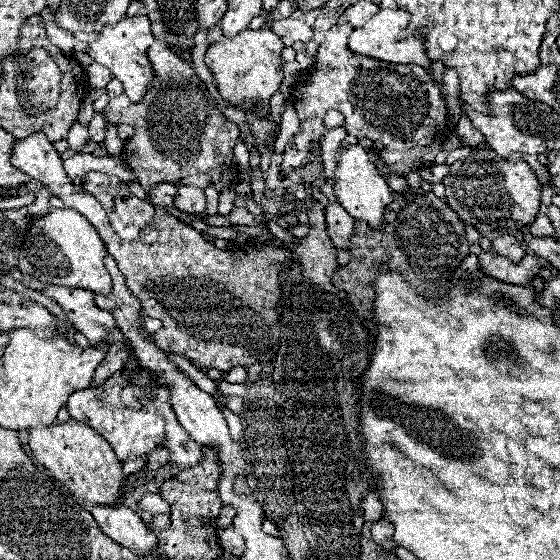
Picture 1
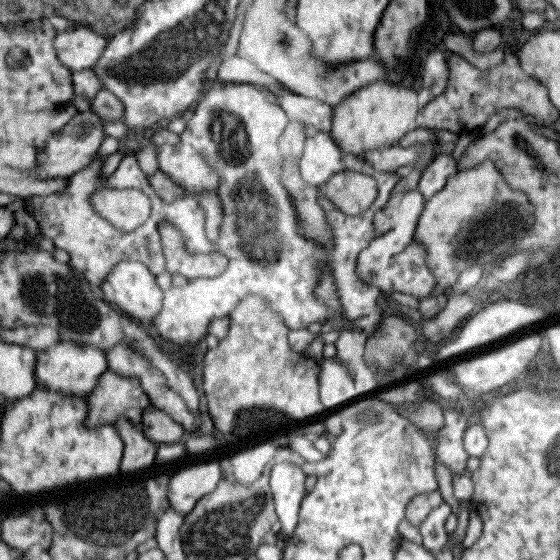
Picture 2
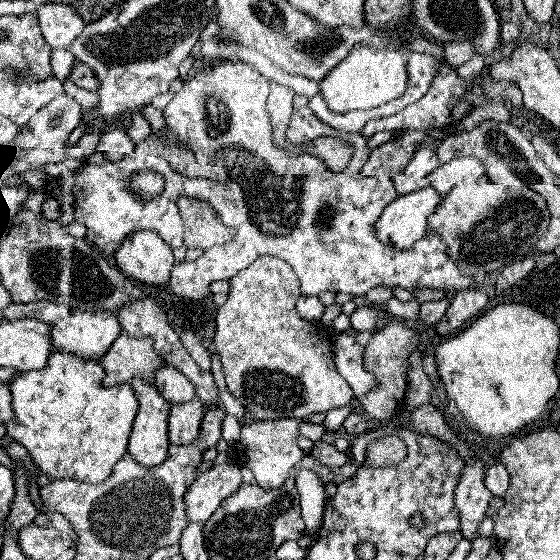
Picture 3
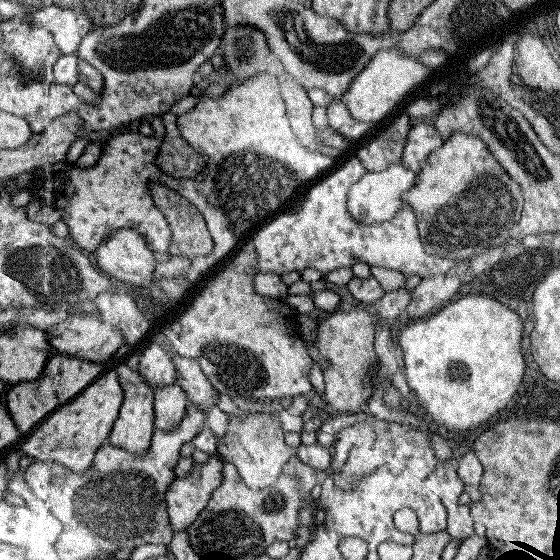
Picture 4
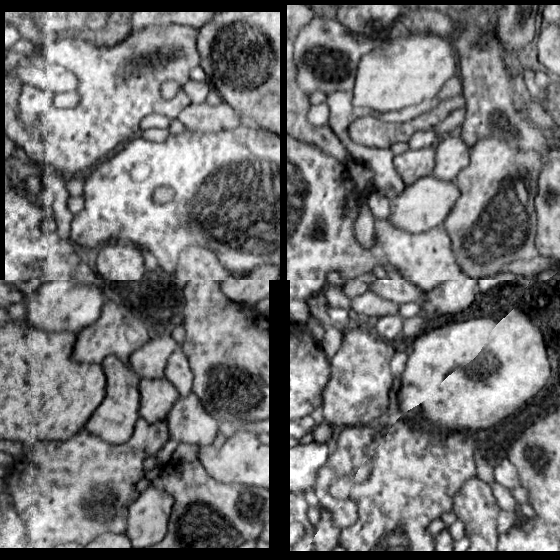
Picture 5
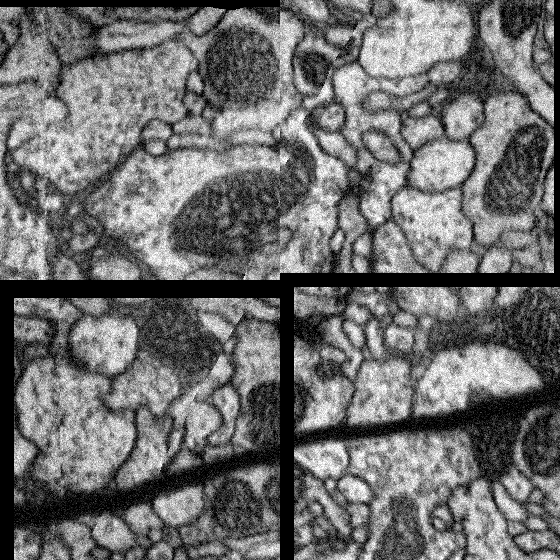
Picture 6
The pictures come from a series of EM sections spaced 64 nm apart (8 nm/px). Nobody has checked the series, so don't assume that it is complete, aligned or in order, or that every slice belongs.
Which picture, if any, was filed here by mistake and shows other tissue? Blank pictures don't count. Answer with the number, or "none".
1

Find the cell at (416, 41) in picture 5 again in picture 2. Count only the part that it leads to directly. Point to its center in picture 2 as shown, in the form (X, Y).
(377, 117)

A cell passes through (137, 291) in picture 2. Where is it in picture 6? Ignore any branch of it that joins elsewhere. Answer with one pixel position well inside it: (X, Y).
(115, 274)

